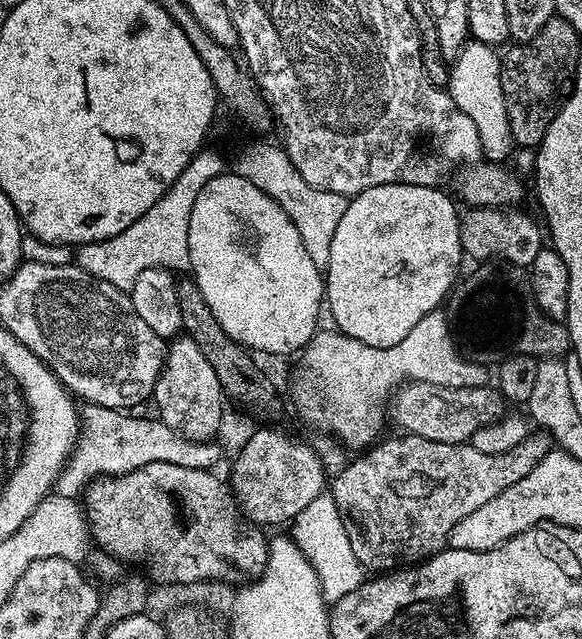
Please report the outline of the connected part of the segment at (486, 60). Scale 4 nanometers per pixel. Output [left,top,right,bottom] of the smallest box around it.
[448,40,516,164]

